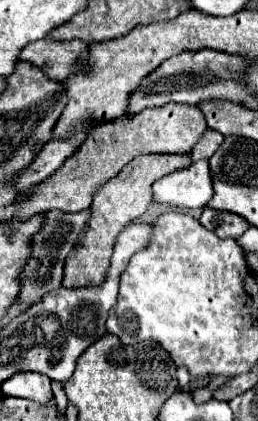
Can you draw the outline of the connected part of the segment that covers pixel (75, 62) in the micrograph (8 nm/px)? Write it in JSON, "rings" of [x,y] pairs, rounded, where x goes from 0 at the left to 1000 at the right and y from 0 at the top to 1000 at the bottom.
{"rings":[[[194,88],[93,112],[78,140],[132,150],[194,188],[217,192],[256,192],[279,169],[295,169],[295,159],[326,164],[326,150],[349,150],[341,107],[326,107],[318,97],[217,97]]]}

